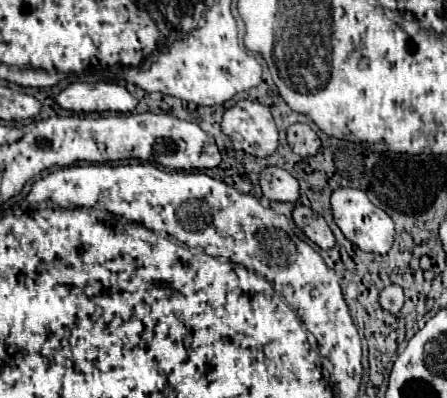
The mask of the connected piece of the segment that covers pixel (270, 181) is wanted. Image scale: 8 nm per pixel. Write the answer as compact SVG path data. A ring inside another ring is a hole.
M264 168L260 172L260 188L268 200L276 202L296 202L300 196L298 180L282 168Z

